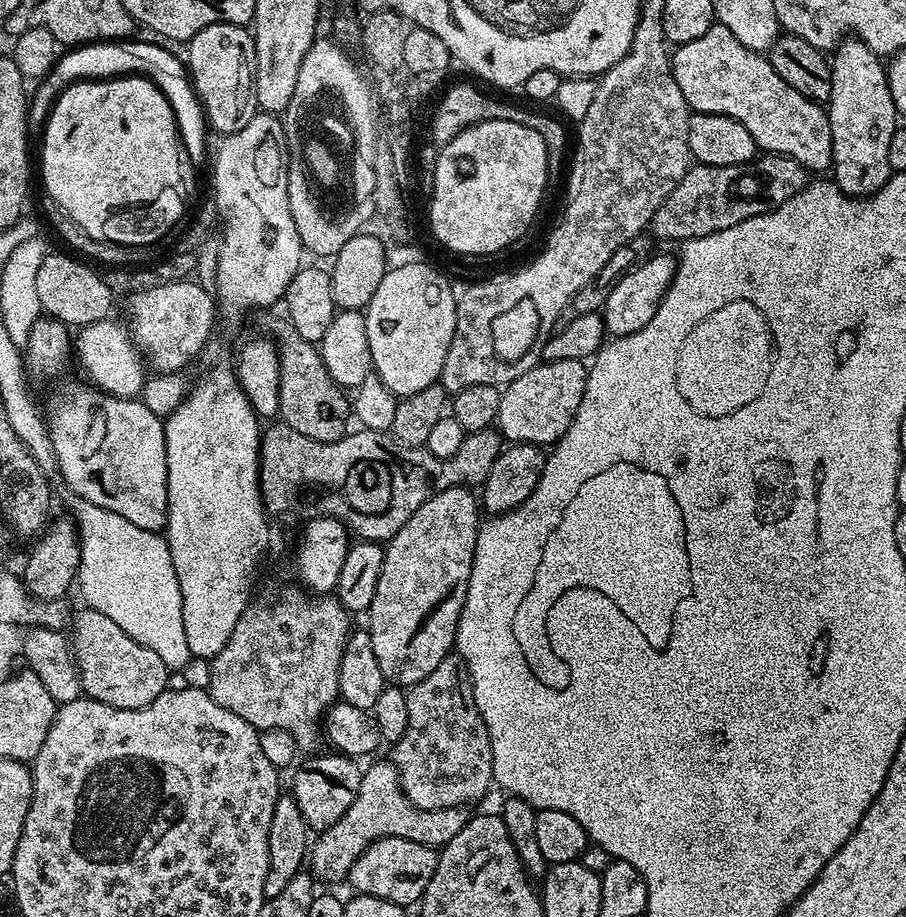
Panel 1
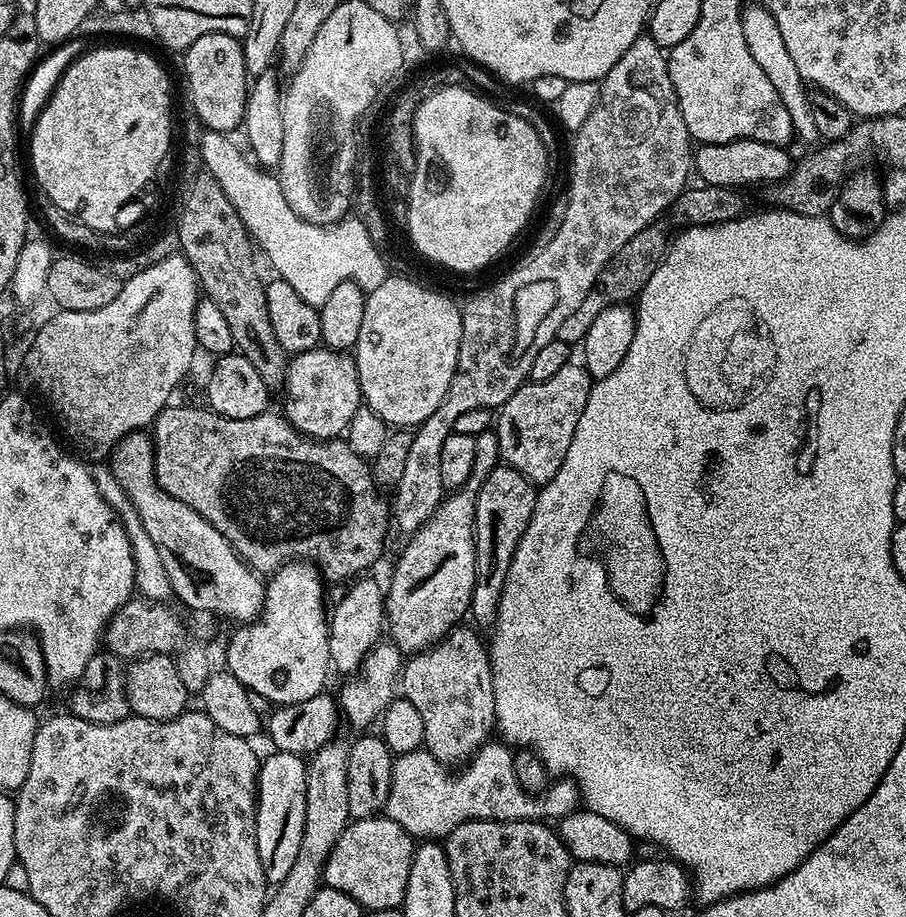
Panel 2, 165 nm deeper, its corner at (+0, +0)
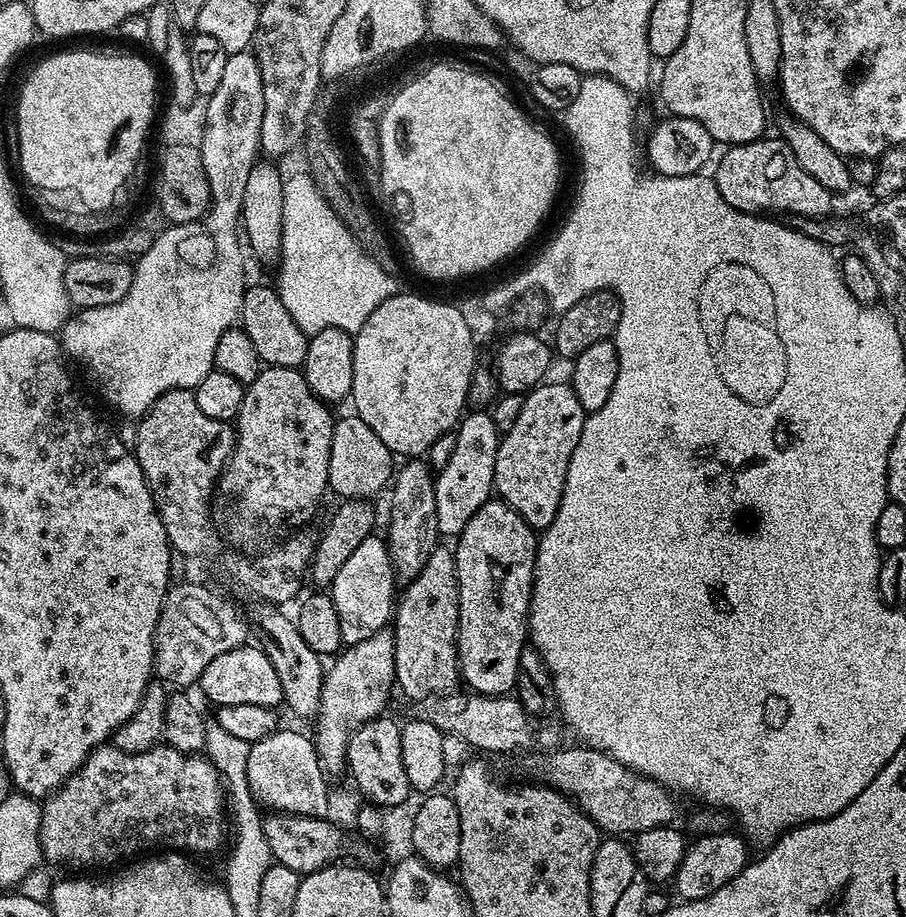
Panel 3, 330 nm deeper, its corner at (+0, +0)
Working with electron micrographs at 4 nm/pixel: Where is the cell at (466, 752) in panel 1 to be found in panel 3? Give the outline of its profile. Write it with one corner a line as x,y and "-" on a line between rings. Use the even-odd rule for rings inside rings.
438,546
426,558
422,570
410,581
394,608
394,666
395,687
400,688
412,702
427,700
439,688
452,688
461,683
460,659
456,657
456,635
460,629
460,583
456,580
456,558
444,546

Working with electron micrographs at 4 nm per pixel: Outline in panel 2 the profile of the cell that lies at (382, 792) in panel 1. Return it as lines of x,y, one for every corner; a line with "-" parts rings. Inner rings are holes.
489,742
481,746
466,766
453,770
449,765
443,764
434,754
424,748
414,750
410,754
396,756
392,761
392,777
388,801
383,806
383,811
388,819
398,822
402,830
406,830
421,841
443,841
458,826
471,820
539,820
541,822
559,822
562,817
577,811
582,800
582,792
575,780
560,778
549,783
543,792
528,792
518,782
518,774
514,772
512,757
513,749
503,742

